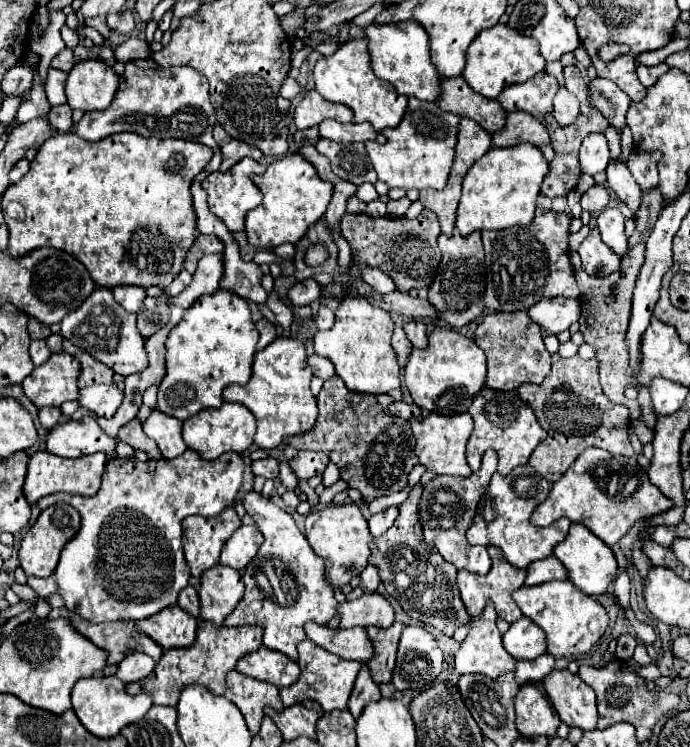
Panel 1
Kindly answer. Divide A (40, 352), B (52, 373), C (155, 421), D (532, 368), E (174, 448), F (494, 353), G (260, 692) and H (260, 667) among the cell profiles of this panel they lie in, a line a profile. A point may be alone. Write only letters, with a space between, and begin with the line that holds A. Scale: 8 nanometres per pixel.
A
B
C E
D F
G
H

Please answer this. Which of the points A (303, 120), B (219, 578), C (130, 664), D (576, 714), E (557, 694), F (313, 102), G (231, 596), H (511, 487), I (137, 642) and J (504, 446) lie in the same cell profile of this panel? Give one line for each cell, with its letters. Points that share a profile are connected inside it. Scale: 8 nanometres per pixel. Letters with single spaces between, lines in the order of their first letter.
A F
B G
C
D E
H
I
J

